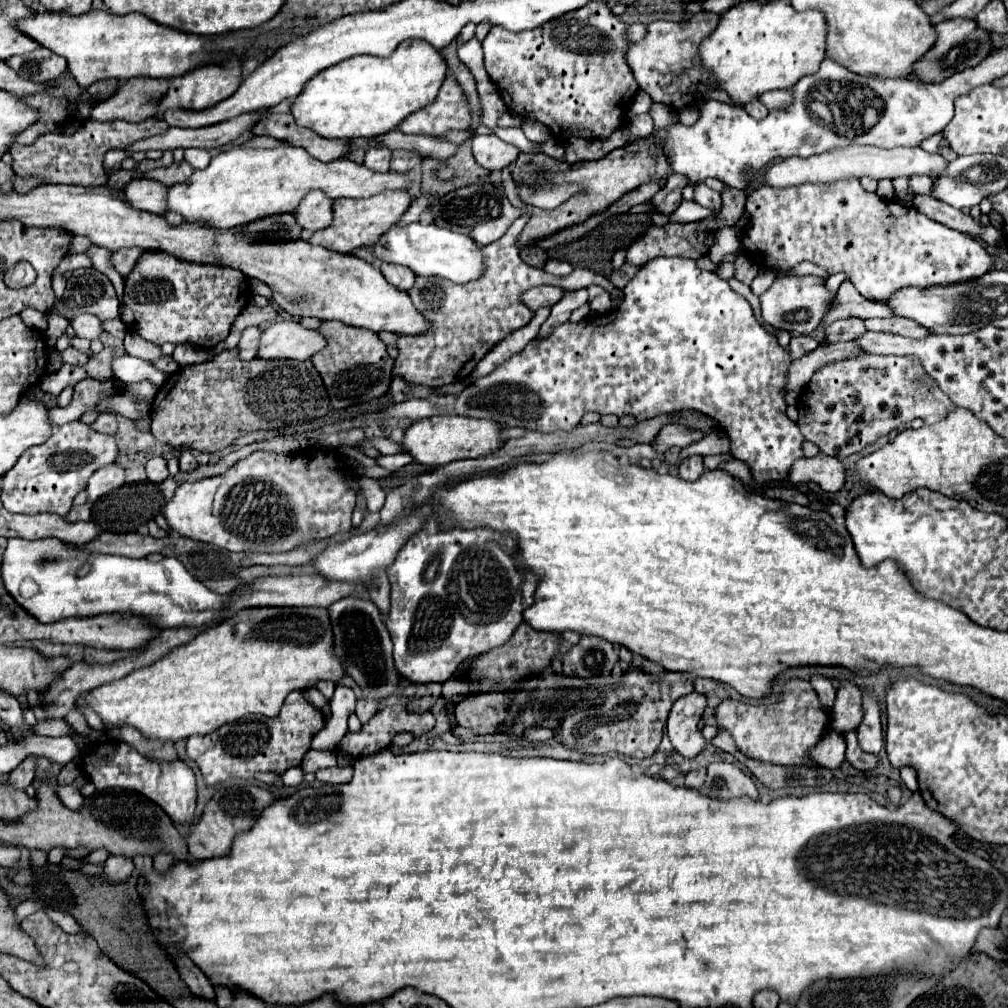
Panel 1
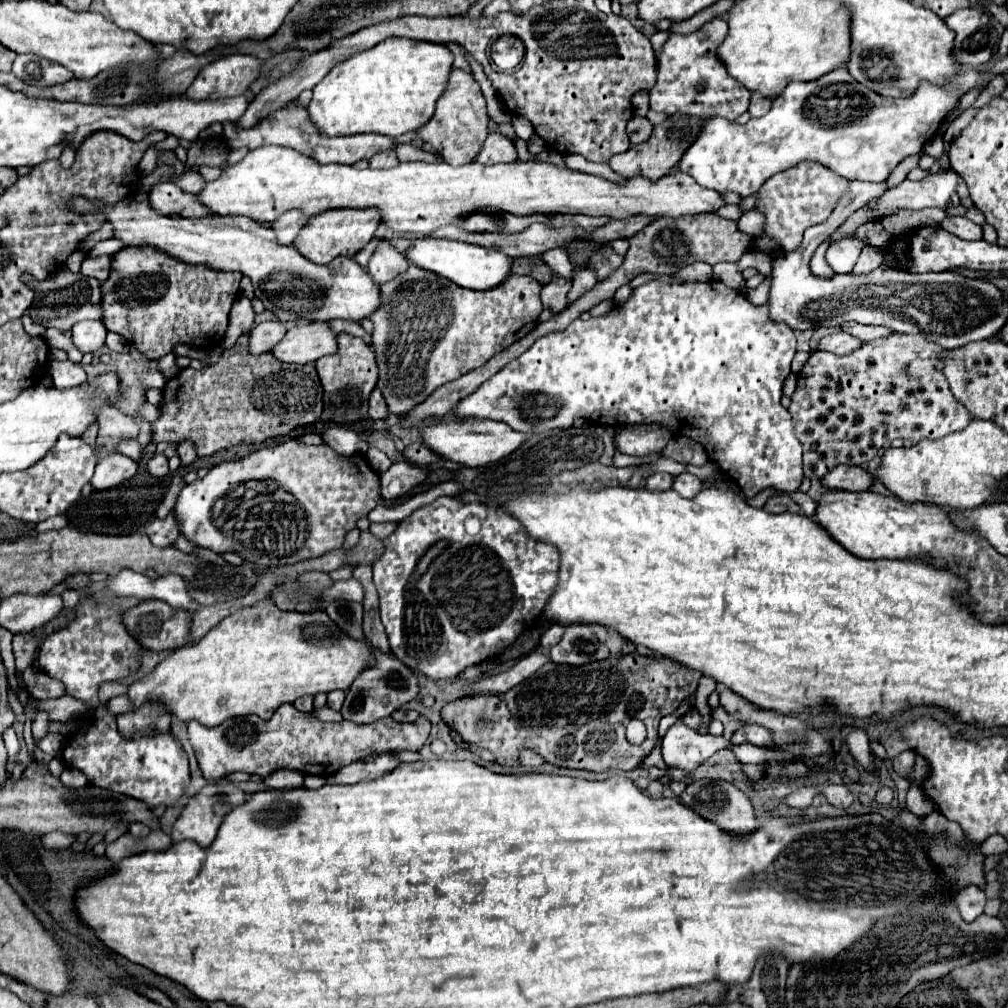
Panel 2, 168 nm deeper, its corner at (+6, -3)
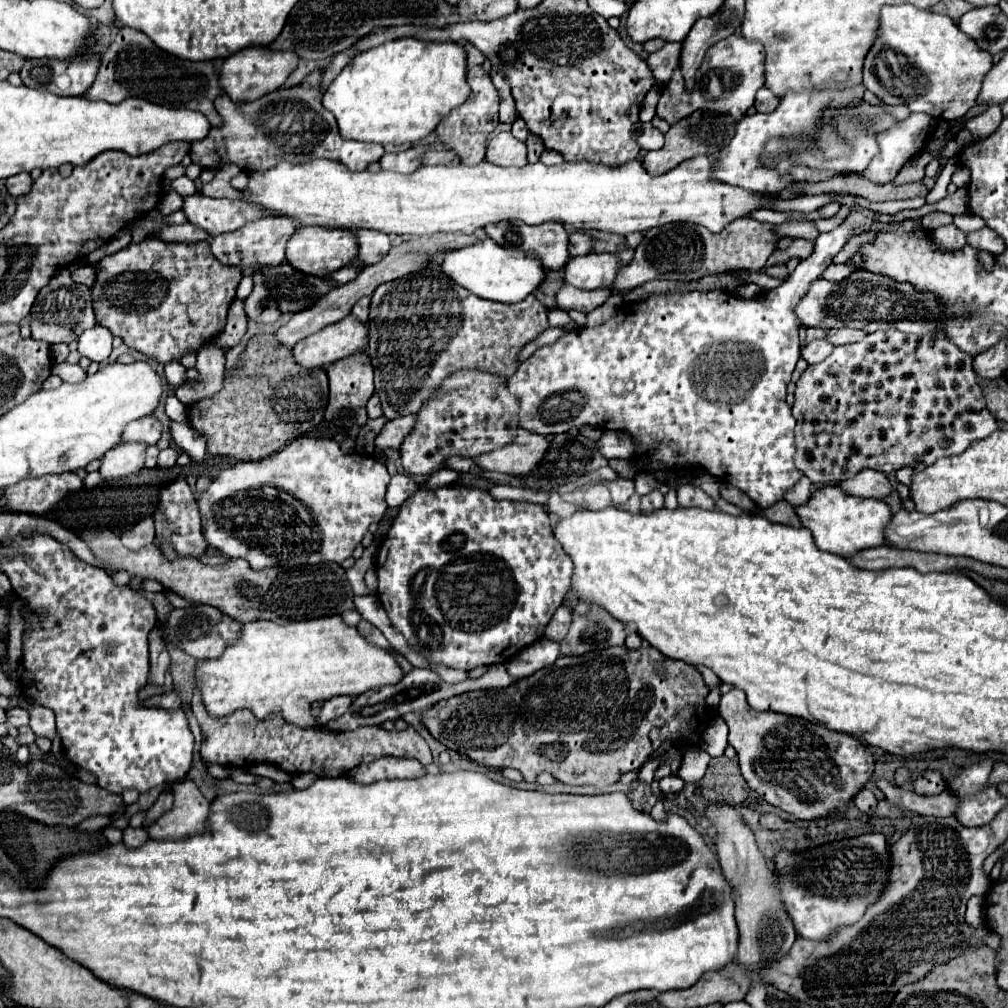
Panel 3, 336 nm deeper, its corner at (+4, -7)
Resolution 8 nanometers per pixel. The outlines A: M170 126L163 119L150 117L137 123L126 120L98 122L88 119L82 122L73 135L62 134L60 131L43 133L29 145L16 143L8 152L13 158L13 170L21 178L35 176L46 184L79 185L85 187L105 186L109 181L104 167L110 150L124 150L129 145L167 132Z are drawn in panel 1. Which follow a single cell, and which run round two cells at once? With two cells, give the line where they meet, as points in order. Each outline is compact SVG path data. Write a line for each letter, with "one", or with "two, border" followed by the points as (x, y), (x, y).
A: one

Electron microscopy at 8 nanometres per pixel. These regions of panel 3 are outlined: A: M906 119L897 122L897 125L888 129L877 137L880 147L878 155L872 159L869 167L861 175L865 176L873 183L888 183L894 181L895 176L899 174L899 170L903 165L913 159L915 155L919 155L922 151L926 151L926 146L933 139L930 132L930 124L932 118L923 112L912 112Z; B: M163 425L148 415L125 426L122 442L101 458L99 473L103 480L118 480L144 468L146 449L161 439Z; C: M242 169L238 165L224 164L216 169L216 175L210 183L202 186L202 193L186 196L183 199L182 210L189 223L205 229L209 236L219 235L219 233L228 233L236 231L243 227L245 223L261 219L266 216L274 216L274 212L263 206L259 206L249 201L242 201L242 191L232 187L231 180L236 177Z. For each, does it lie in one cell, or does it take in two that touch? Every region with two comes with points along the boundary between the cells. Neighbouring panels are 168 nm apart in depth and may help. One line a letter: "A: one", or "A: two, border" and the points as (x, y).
A: one
B: two, border (122, 442), (144, 441), (148, 445)
C: two, border (201, 194), (221, 197), (241, 200)

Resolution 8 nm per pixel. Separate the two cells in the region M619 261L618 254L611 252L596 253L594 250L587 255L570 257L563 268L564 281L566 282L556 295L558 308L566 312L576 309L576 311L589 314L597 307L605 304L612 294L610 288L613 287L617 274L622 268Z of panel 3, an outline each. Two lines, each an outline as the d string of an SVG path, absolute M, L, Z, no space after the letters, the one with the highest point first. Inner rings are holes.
M592 250L587 255L570 257L564 266L564 281L569 285L592 290L610 290L622 268L618 254Z
M565 282L556 295L556 304L559 309L566 312L576 309L576 311L589 314L605 304L611 294L612 291L606 288L585 290Z

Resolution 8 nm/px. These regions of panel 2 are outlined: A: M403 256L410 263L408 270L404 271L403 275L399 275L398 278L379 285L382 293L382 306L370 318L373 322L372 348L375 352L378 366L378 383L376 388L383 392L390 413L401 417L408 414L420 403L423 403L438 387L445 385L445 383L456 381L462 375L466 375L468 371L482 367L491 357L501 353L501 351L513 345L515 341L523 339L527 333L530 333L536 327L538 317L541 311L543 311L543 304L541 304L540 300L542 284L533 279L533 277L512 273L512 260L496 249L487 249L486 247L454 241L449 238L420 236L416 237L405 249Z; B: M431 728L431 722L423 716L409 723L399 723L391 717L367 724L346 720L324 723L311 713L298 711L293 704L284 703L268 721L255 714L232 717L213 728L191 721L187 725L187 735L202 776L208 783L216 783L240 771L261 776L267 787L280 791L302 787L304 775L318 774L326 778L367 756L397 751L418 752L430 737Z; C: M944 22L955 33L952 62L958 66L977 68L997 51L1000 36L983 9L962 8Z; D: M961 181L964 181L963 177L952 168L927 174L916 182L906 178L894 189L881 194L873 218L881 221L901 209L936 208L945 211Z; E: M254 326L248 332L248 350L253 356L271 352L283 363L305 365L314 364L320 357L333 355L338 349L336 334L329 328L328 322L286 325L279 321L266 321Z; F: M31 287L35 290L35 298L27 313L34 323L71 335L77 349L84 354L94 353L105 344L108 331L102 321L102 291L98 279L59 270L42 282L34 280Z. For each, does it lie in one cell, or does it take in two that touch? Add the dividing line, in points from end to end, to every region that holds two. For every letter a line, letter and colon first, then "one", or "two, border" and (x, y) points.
A: two, border (410, 264), (433, 271), (464, 288), (475, 290), (495, 286), (511, 273)
B: two, border (304, 774), (300, 770), (279, 768), (263, 777)
C: one
D: one
E: two, border (287, 325), (284, 335), (270, 351)
F: two, border (101, 320), (79, 320), (69, 330), (69, 333)

